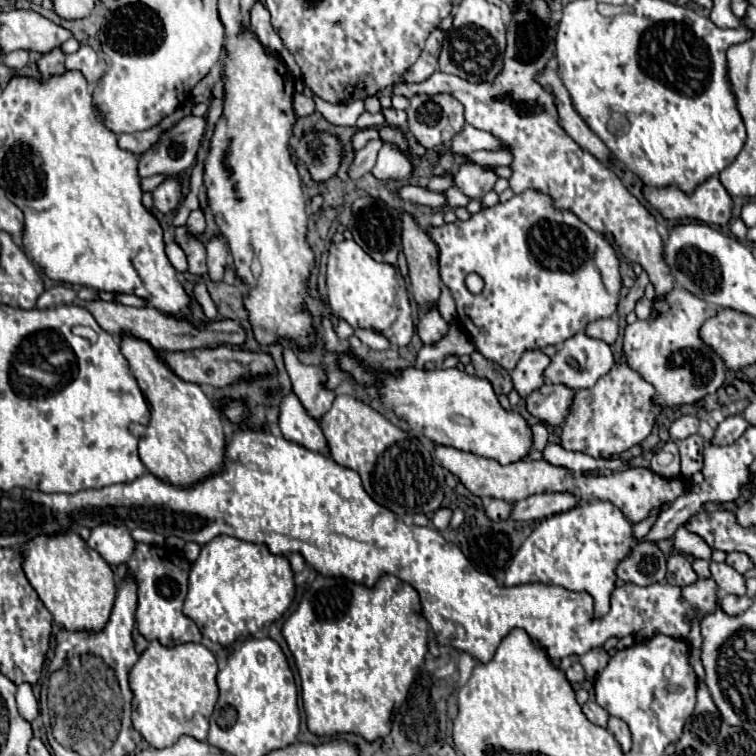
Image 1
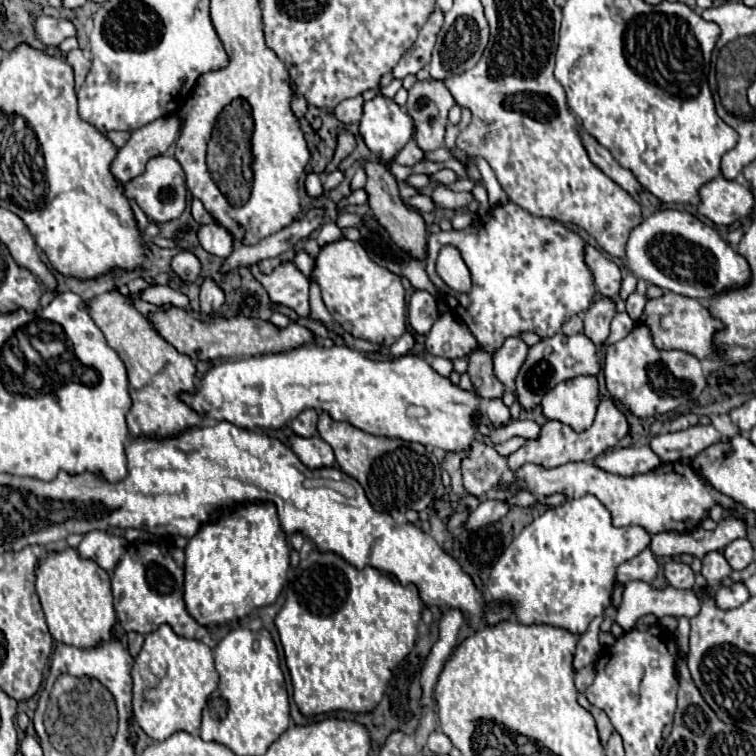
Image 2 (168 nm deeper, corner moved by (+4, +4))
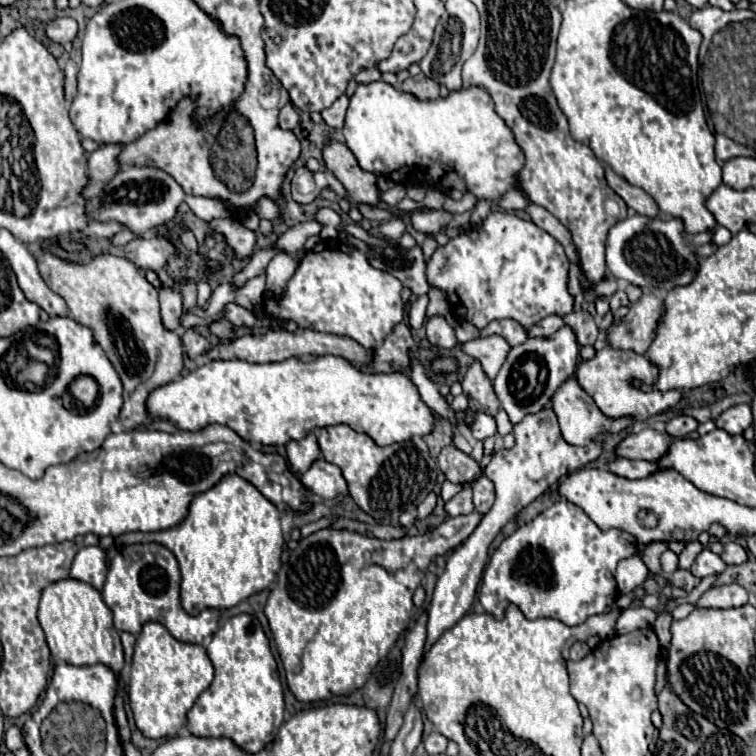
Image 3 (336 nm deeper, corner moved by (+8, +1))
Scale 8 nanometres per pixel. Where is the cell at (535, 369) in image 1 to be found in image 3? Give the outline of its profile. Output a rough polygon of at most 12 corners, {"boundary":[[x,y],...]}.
{"boundary":[[501,336],[475,338],[461,348],[481,362],[495,380],[509,342]]}

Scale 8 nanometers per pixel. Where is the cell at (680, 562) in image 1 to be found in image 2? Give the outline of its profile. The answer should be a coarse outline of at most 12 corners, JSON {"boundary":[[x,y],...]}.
{"boundary":[[671,561],[663,573],[671,587],[691,589],[695,575],[689,565]]}

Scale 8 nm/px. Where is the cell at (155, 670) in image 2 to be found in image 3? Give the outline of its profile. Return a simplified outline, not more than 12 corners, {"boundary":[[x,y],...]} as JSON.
{"boundary":[[159,622],[137,636],[129,704],[147,738],[175,736],[211,686],[199,644]]}

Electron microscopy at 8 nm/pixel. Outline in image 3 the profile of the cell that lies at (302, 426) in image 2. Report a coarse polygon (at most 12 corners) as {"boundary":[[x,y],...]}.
{"boundary":[[313,432],[287,444],[287,458],[295,474],[303,474],[317,458]]}

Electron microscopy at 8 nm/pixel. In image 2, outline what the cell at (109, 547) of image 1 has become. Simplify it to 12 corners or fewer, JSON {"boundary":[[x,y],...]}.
{"boundary":[[105,531],[83,535],[77,553],[113,571],[127,541]]}

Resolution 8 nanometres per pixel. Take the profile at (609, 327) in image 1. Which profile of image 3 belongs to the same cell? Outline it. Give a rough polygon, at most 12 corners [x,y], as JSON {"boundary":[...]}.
{"boundary":[[547,316],[529,330],[529,336],[553,336],[563,324],[559,316]]}

